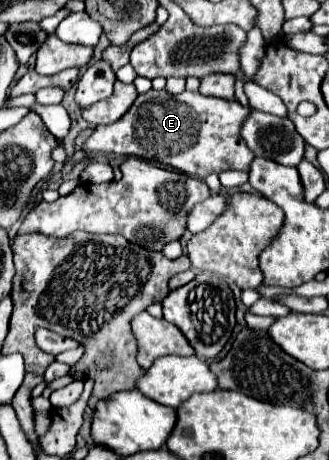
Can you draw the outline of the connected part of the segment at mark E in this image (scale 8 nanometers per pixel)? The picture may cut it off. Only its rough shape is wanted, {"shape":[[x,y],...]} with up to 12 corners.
{"shape":[[199,92],[139,94],[87,152],[205,178],[251,170],[249,108]]}

